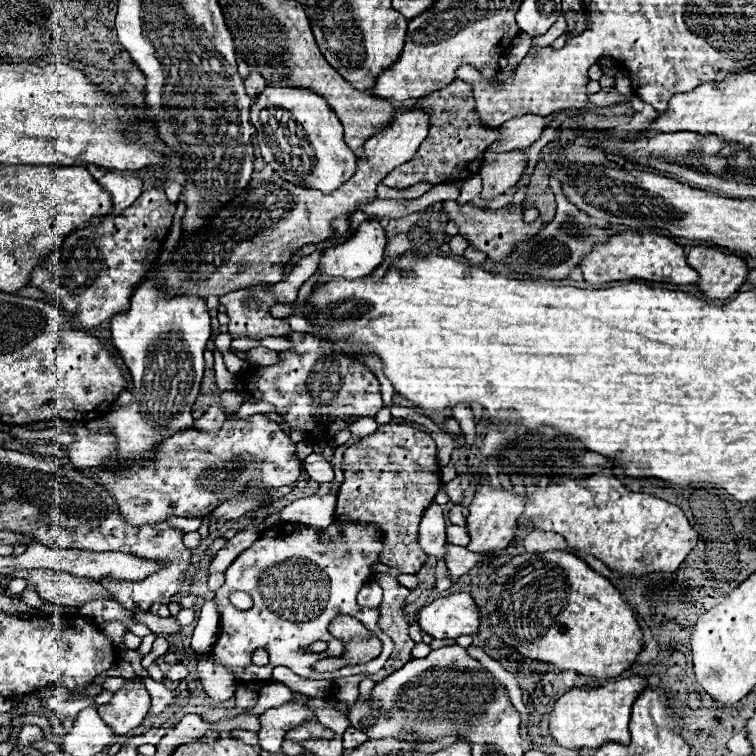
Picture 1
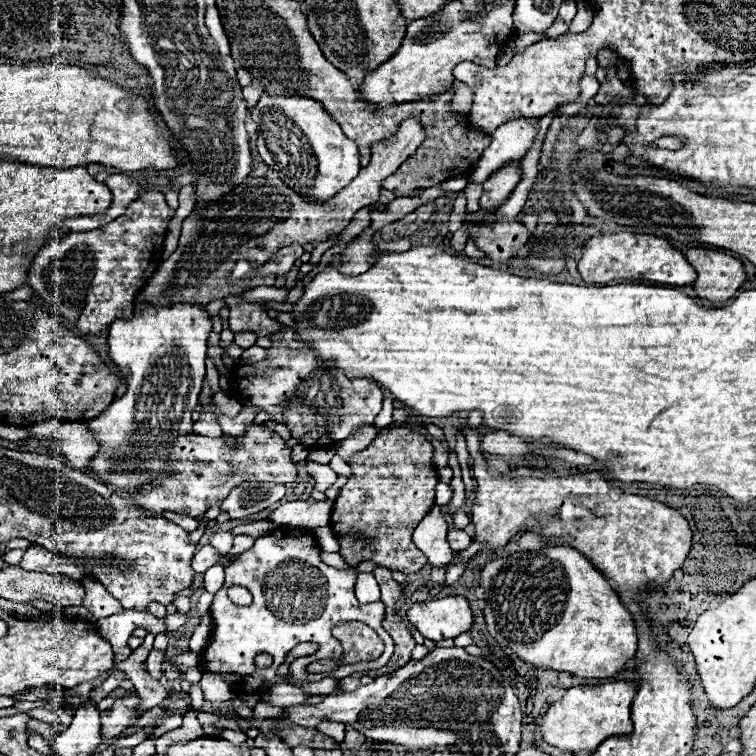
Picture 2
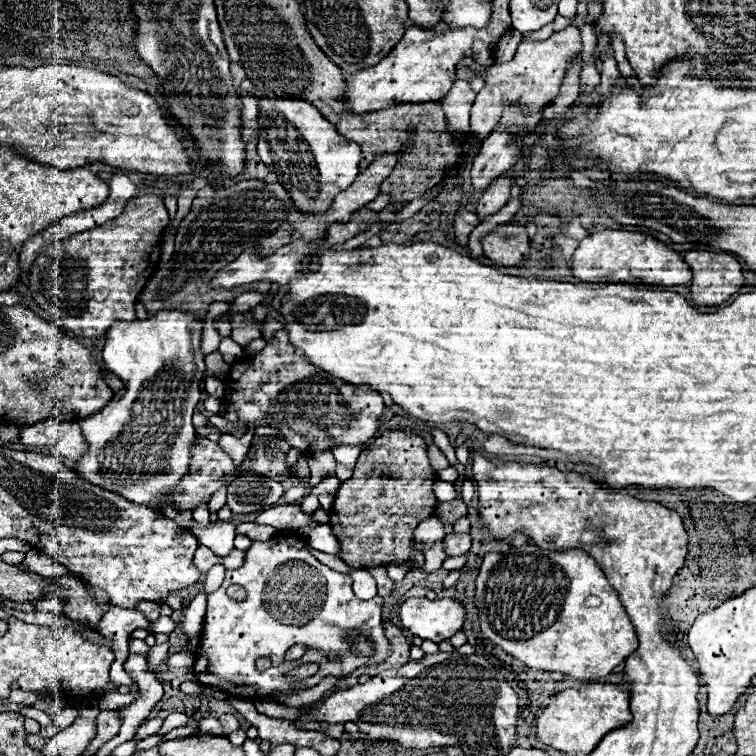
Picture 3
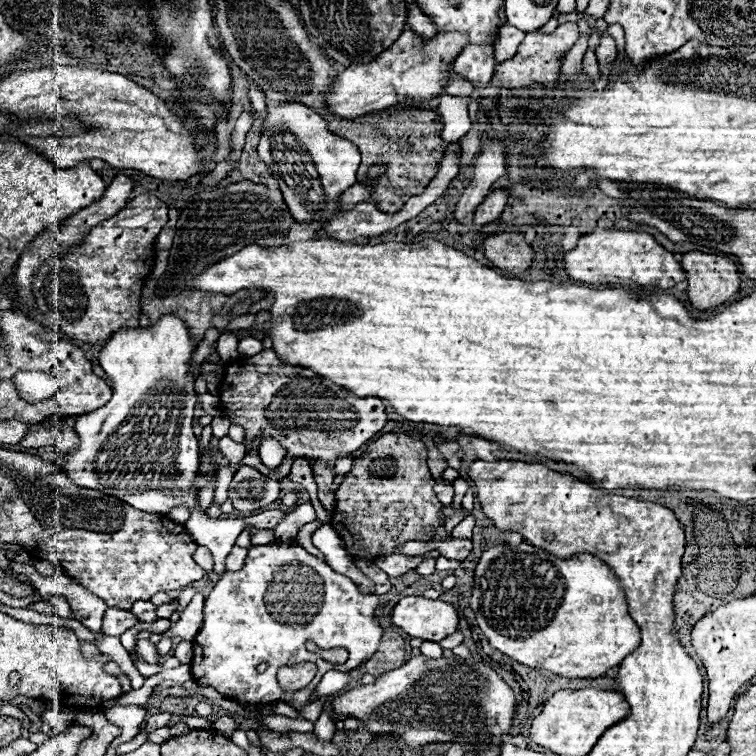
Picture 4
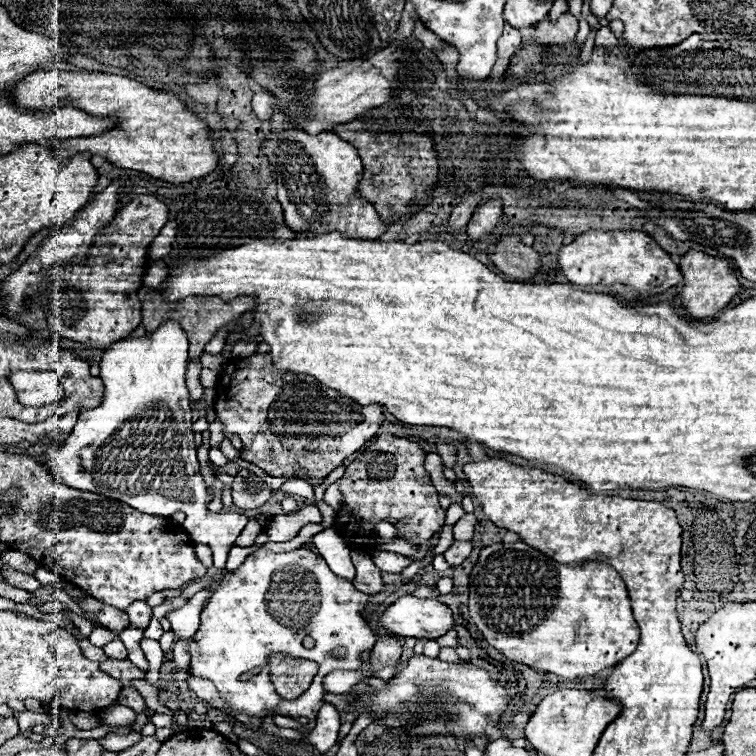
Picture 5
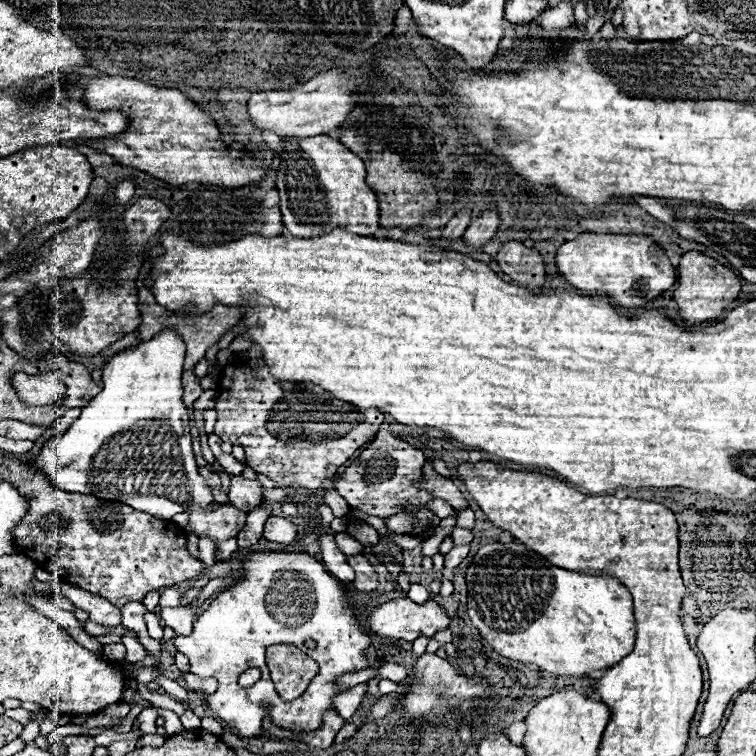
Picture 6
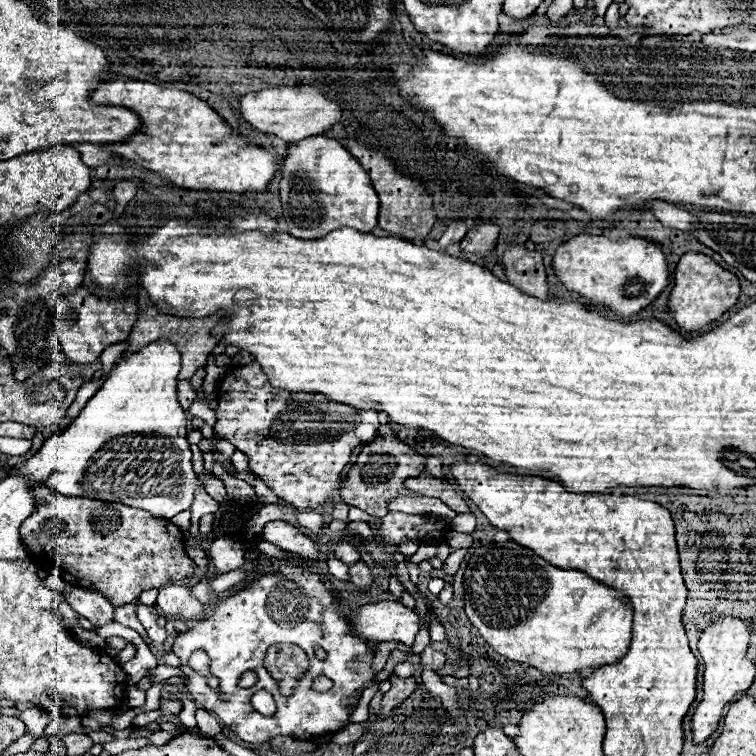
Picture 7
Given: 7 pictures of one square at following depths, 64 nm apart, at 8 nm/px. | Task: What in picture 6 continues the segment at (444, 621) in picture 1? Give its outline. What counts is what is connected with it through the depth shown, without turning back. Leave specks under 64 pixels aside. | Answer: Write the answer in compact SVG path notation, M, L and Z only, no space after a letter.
M396 598L396 600L390 600L386 604L372 608L372 612L366 616L364 628L374 636L414 642L420 636L434 636L438 630L446 628L448 624L450 624L450 618L446 616L446 612L436 602L428 600L426 604L416 604L410 598Z

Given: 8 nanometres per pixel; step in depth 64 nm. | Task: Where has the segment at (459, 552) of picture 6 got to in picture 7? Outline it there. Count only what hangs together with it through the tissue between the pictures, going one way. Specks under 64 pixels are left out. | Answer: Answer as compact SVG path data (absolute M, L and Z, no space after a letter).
M456 550L456 552L452 552L452 554L446 558L446 562L444 562L444 566L442 566L442 570L444 570L446 576L454 576L454 574L456 574L456 570L458 570L460 562L464 560L466 552L468 552L468 550Z

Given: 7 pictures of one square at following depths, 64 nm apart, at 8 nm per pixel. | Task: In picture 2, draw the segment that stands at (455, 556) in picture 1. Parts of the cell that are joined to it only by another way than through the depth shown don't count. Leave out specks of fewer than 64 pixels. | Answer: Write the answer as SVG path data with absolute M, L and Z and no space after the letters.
M460 561L453 565L447 566L447 573L446 573L446 586L450 586L454 580L458 580L460 578L460 575L464 573L468 566L468 561Z

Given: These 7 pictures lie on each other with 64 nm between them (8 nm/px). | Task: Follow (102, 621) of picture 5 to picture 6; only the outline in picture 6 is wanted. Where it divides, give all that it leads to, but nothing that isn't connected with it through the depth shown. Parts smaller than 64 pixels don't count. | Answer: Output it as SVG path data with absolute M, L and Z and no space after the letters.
M62 584L62 594L80 610L88 612L88 618L96 624L102 626L118 626L120 624L120 610L112 604L108 604L108 600L100 598L100 596L92 596L90 592L84 592L82 588L70 586L70 584Z

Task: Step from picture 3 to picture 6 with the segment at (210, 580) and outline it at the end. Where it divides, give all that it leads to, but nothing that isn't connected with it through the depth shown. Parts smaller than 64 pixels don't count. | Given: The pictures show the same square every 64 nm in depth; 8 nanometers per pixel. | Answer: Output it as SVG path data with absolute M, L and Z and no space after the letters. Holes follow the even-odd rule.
M168 330L168 332L160 332L160 336L154 336L152 340L144 342L144 344L130 346L130 348L126 348L126 350L110 356L110 360L106 360L106 362L104 362L104 368L102 368L102 382L104 382L104 386L102 386L100 394L94 396L86 408L82 408L78 420L76 420L64 434L60 434L58 438L50 440L50 442L42 448L42 452L38 454L38 458L32 462L32 466L34 466L38 472L42 472L44 476L48 476L50 482L56 484L56 486L58 486L60 490L64 490L64 492L90 494L90 496L96 496L96 498L102 498L102 500L116 500L116 502L122 502L122 504L126 504L126 506L132 506L132 508L136 508L136 510L140 510L140 512L148 512L148 514L152 514L152 516L156 516L156 518L172 518L176 512L192 512L192 514L190 514L190 524L188 524L186 530L188 530L188 532L192 530L192 532L196 532L198 536L210 536L210 538L214 540L214 544L220 544L220 542L224 542L224 540L228 540L228 538L234 538L234 536L242 530L242 526L244 526L244 522L246 522L246 512L234 508L232 504L222 504L222 506L220 506L218 510L214 510L214 512L204 510L204 508L208 506L208 502L210 502L210 500L208 500L208 484L206 484L206 480L198 474L198 468L196 468L196 460L194 460L194 454L192 454L192 440L190 440L190 412L188 412L188 408L186 408L184 402L182 402L182 382L180 382L180 378L182 378L184 354L186 354L186 352L184 352L184 344L182 344L180 336L176 336L176 332L172 332L172 330ZM102 448L104 448L104 460L92 460L92 458L98 454L98 450L102 450Z

